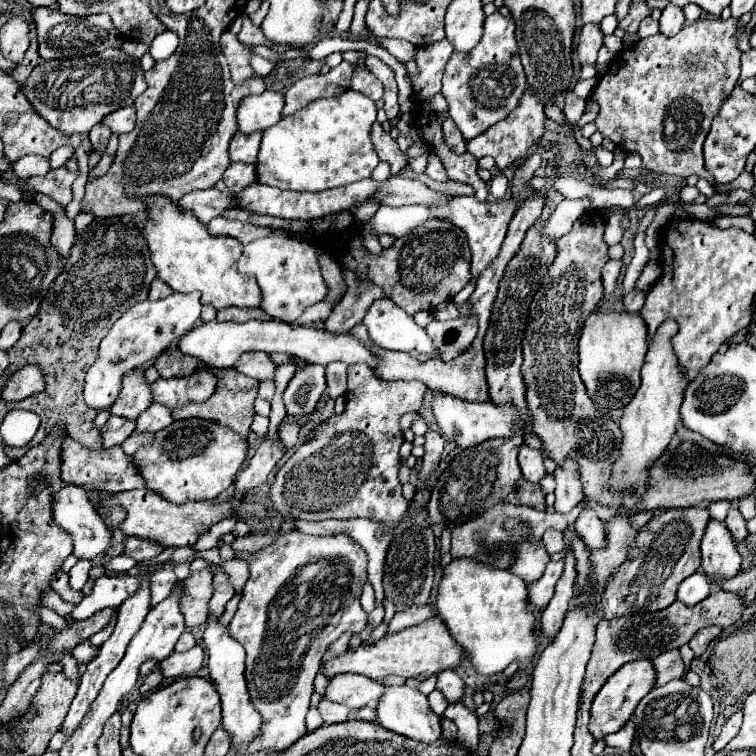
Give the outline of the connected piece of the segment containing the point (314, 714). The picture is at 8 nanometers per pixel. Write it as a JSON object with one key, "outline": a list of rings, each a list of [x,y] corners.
{"outline":[[[313,693],[309,713],[307,713],[307,731],[309,731],[309,733],[315,731],[315,729],[319,729],[319,727],[323,725],[323,719],[321,719],[321,715],[319,715],[319,711],[317,711],[317,703],[319,703],[319,699],[321,699],[321,695],[319,695],[319,693]]]}

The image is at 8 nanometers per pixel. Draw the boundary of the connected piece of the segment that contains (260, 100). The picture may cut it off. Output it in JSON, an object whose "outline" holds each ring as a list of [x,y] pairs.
{"outline":[[[263,91],[261,95],[245,97],[237,109],[237,127],[241,133],[265,131],[281,119],[285,99],[279,91]]]}

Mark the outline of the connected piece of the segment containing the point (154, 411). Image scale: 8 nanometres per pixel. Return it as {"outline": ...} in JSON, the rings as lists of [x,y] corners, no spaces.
{"outline":[[[151,403],[149,409],[145,409],[139,419],[137,419],[137,427],[135,433],[155,433],[161,431],[163,427],[167,427],[173,421],[171,411],[161,405],[161,403]]]}

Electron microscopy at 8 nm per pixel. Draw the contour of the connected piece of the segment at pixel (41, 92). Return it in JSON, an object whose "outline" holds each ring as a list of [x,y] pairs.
{"outline":[[[107,49],[77,61],[41,61],[29,75],[23,91],[35,111],[61,133],[89,133],[105,115],[133,101],[147,89],[137,57],[121,49]]]}

